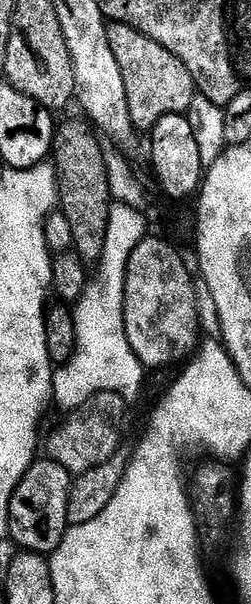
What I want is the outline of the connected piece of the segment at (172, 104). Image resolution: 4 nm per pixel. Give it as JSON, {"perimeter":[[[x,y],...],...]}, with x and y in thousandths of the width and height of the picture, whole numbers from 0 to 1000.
{"perimeter":[[[502,35],[462,36],[474,36],[462,43],[458,38],[430,41],[426,58],[482,113],[482,132],[498,132],[498,159],[526,204],[586,219],[657,192],[745,189],[757,184],[761,161],[785,156],[785,144],[729,103],[618,68],[614,61],[586,58],[582,63],[562,51],[502,43],[490,38]]]}

